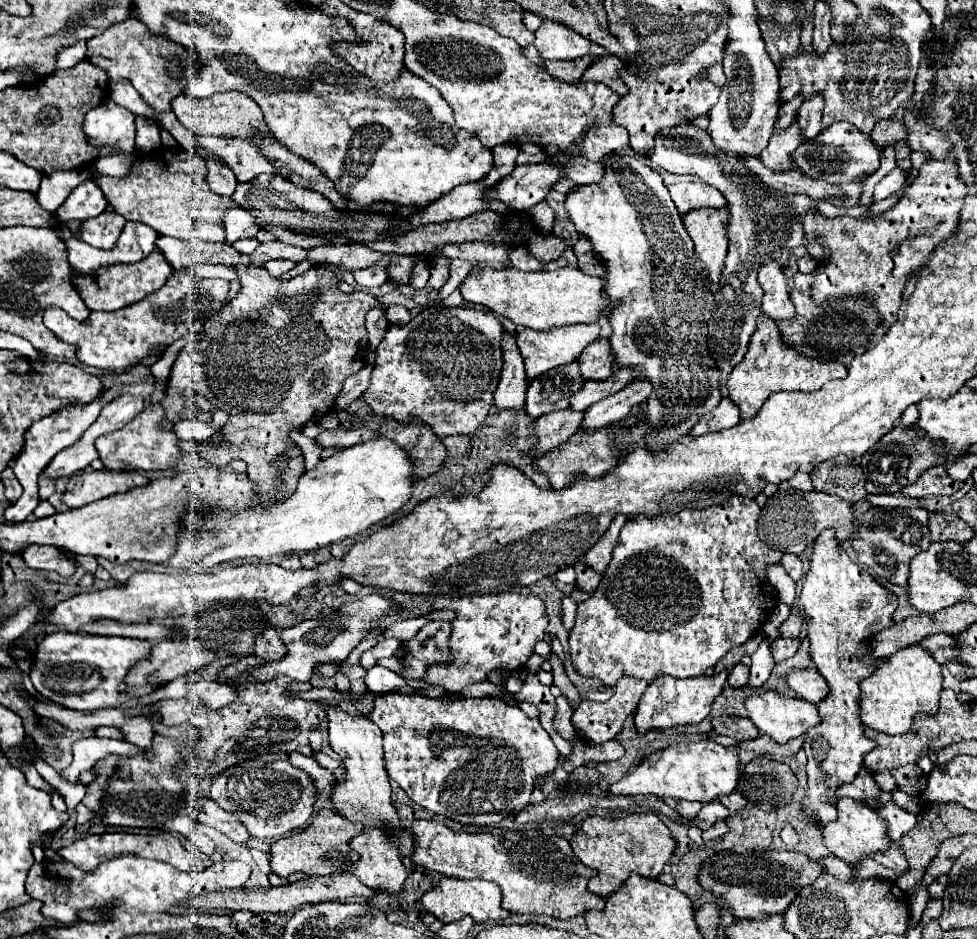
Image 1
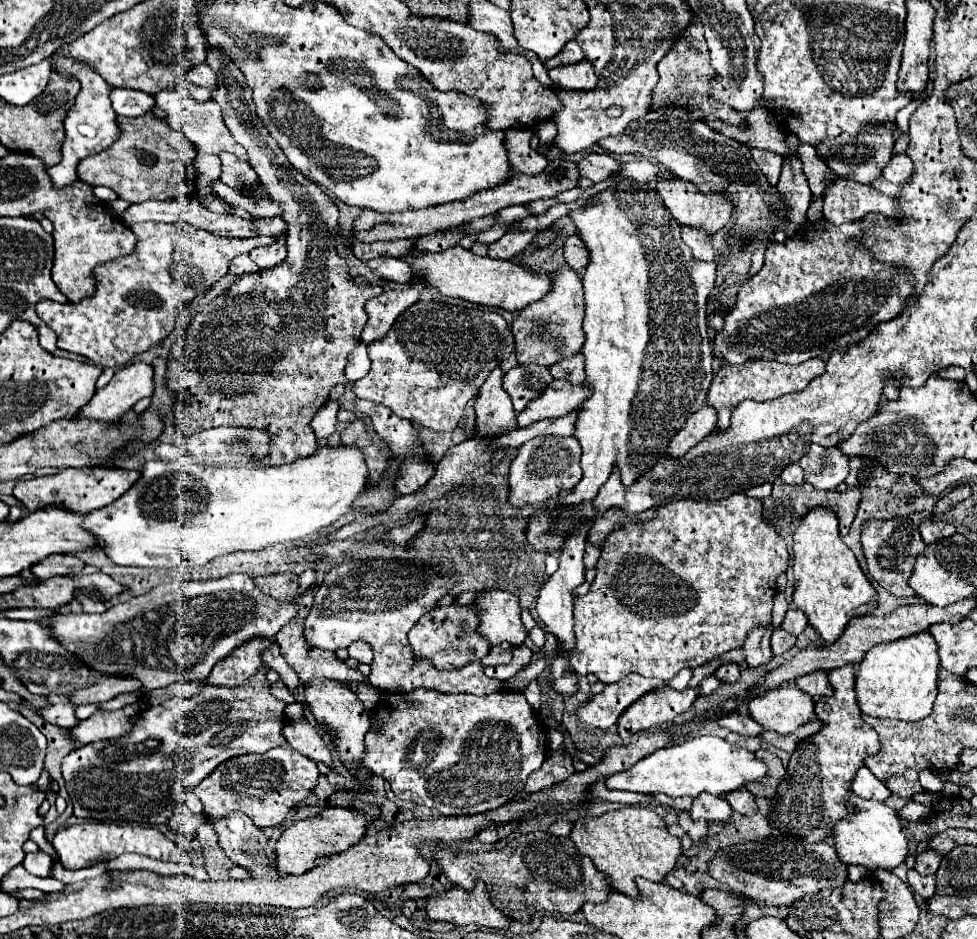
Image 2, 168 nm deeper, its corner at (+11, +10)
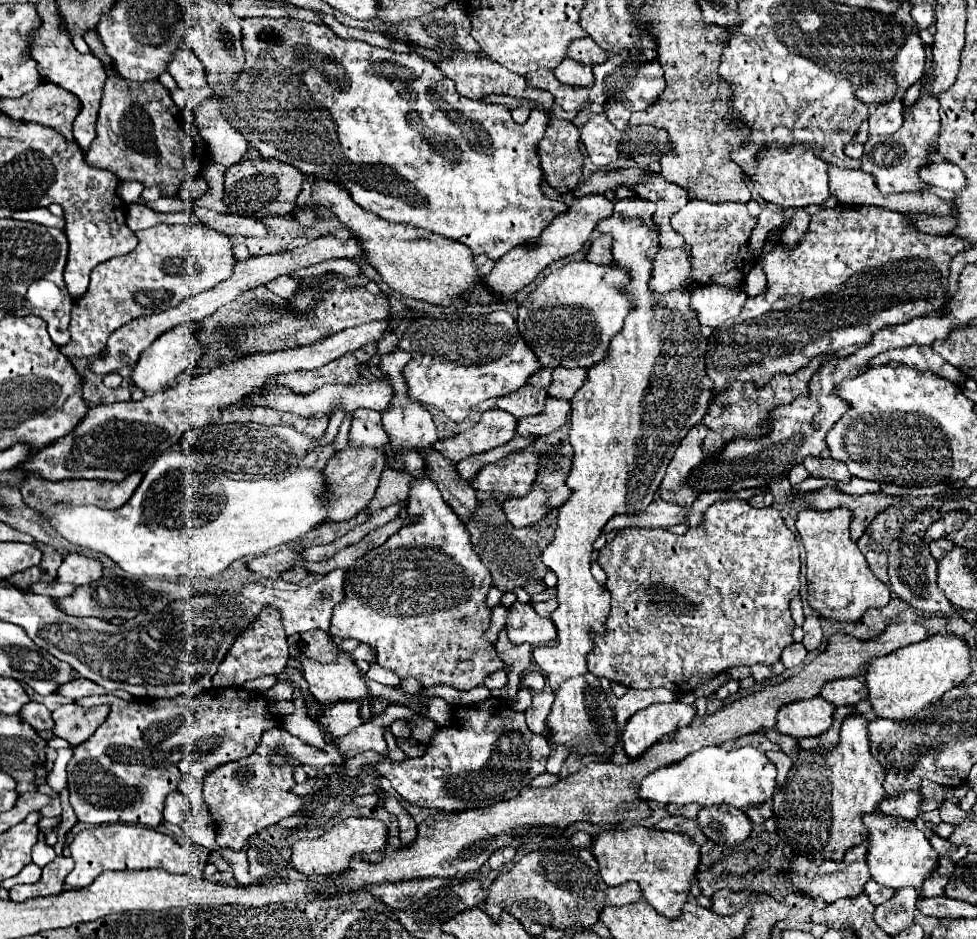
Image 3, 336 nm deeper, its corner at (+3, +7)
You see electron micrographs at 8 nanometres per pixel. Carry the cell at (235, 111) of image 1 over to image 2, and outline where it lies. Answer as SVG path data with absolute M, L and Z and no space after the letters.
M206 63L194 67L190 73L186 73L186 79L188 79L188 81L194 81L196 85L206 87L206 89L210 89L210 91L216 91L216 89L218 89L218 77L216 77L216 73L214 73Z

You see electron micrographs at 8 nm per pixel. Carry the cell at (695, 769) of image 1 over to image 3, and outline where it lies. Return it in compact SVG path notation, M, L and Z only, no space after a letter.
M706 746L682 762L670 764L666 768L658 768L642 780L640 796L644 800L660 802L660 804L700 804L700 806L716 806L728 804L738 810L746 810L750 806L760 806L776 792L776 766L766 758L764 752L752 746L744 746L738 750L724 750L722 746Z

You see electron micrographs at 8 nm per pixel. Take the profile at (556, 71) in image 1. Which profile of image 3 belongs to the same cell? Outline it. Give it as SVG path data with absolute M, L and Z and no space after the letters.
M584 38L584 40L574 40L570 44L570 50L568 50L570 58L574 60L582 60L584 64L598 64L598 62L606 62L608 60L608 52L602 50L594 40L590 38Z

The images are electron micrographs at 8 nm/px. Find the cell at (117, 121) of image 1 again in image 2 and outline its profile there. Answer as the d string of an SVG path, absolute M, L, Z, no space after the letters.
M56 59L54 61L54 71L70 77L74 75L82 89L80 93L76 95L76 103L74 107L68 111L66 119L64 119L64 131L66 131L66 139L64 139L64 145L62 145L62 161L54 167L48 167L46 173L50 175L52 179L52 185L54 189L62 189L66 185L72 185L78 181L78 163L86 157L92 157L100 151L104 151L106 147L110 147L114 143L114 139L120 137L120 127L118 127L118 121L116 121L116 113L112 109L112 103L110 103L110 85L96 73L96 71L90 71L88 67L84 67L84 63L78 63L74 59Z

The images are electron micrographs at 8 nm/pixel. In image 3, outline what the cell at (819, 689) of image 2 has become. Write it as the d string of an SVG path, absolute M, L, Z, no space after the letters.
M842 678L838 682L828 682L822 686L822 698L834 706L856 706L860 700L868 698L868 688L858 678Z

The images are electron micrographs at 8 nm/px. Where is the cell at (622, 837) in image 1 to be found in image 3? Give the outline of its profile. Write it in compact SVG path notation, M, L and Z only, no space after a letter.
M634 826L620 832L602 832L592 842L592 854L598 860L602 880L608 886L620 886L628 880L638 882L644 900L666 918L678 918L682 914L684 904L688 902L692 878L700 864L700 846L690 836L644 826Z

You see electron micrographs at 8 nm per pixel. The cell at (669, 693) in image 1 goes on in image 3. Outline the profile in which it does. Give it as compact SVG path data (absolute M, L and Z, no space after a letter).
M672 702L672 704L654 704L646 710L632 714L622 732L624 752L630 760L644 754L650 746L658 744L662 738L670 736L682 726L688 726L696 714L692 704Z

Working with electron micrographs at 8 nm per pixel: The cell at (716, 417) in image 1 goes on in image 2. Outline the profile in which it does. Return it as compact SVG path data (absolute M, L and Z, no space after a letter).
M704 405L700 411L690 415L686 425L670 439L668 455L682 457L688 449L692 449L696 443L700 443L714 429L716 429L716 411L714 411L714 407Z

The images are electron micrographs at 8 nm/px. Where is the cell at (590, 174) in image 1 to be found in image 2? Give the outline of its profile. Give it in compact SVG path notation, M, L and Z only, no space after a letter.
M590 153L590 155L586 155L586 157L582 157L578 161L580 175L586 177L586 179L590 179L592 183L604 181L610 173L614 173L620 167L622 165L616 159L612 159L610 155L604 155L604 153L602 155L600 153Z

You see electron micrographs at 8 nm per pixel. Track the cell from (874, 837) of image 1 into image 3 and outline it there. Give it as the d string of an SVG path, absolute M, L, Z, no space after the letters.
M866 814L866 826L870 826L868 838L868 866L872 878L888 888L920 888L924 880L938 868L938 852L930 846L926 836L914 822L902 822L884 814Z

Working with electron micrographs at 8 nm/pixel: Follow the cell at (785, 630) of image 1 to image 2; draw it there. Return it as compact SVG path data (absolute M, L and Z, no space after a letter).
M790 607L790 609L786 611L786 617L784 617L780 629L788 631L790 635L800 635L800 633L804 631L804 627L806 627L806 615L804 615L800 609Z

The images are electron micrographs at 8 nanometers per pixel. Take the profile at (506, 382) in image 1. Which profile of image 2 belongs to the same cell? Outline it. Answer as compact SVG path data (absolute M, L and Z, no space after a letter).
M496 367L476 399L476 431L484 437L504 435L516 429L516 413L512 407L512 399L502 387L504 371Z

